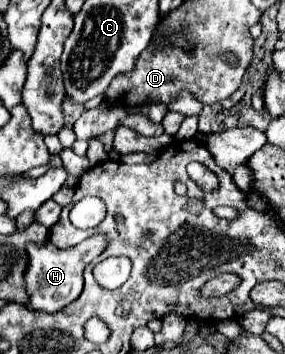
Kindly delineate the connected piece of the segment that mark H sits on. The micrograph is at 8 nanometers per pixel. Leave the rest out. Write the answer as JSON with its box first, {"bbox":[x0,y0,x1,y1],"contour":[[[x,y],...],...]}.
{"bbox":[24,234,106,312],"contour":[[[96,234],[82,244],[74,248],[58,248],[50,240],[44,242],[28,242],[26,244],[26,254],[28,254],[28,266],[24,272],[24,284],[26,284],[26,294],[28,300],[24,302],[26,308],[36,310],[36,312],[56,312],[62,310],[70,300],[76,300],[82,292],[82,272],[86,264],[92,262],[102,250],[106,248],[106,236]]]}

